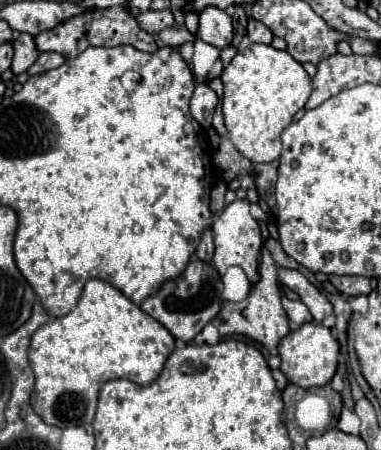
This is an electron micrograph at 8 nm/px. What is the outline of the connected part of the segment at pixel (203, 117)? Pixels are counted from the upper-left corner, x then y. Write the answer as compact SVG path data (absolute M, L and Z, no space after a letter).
M197 84L191 98L191 114L203 128L211 128L215 104L217 104L217 94L207 84Z

